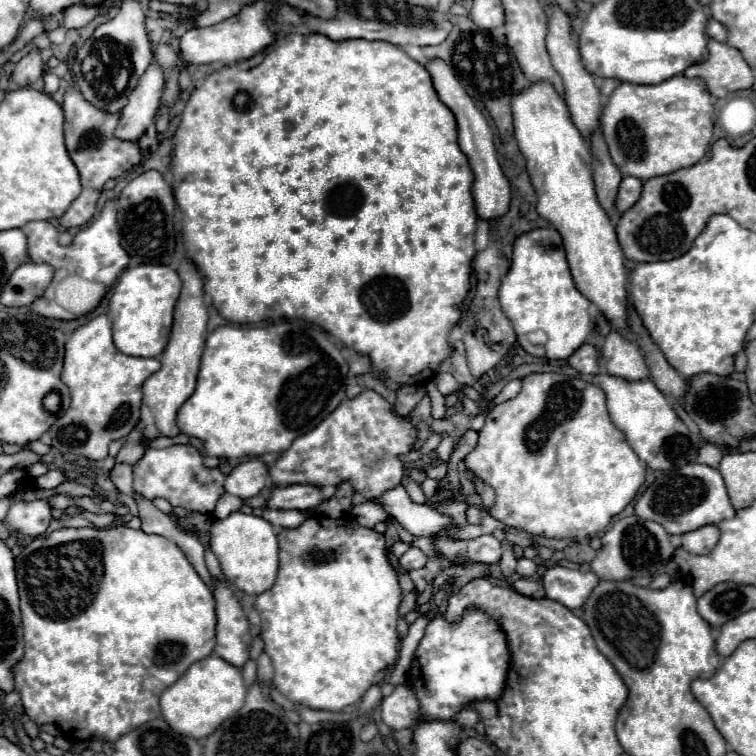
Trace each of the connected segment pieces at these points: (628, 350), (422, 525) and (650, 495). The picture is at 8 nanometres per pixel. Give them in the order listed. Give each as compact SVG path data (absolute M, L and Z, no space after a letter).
M610 331L602 345L602 369L628 381L646 379L648 367L636 343L622 337L620 331Z
M400 485L392 491L386 491L378 503L412 535L418 537L434 537L444 527L452 523L450 517L438 513L432 505L416 505L410 501L406 489Z
M688 463L658 477L638 499L634 513L640 519L660 523L670 535L682 535L686 531L700 529L704 525L718 525L724 519L732 519L736 509L730 503L724 479L718 469L700 463Z

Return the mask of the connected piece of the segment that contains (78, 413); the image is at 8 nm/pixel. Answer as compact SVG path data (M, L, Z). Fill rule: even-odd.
M98 315L96 319L88 321L80 329L72 333L72 337L66 343L66 353L64 353L64 367L62 367L62 381L68 385L72 403L68 411L50 427L50 437L52 437L52 447L56 447L60 453L74 453L74 455L84 455L88 459L106 459L108 457L108 447L114 439L124 439L132 427L136 425L140 417L140 403L142 403L142 385L144 381L154 375L160 369L158 359L144 359L144 357L130 357L124 355L116 349L112 341L112 321L108 315ZM80 429L84 429L86 439L78 439Z

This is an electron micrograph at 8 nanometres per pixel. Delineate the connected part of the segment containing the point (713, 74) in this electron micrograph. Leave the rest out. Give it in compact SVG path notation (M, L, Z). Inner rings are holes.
M708 39L708 51L708 61L688 67L684 71L686 77L704 79L714 97L726 97L728 93L750 89L754 85L754 73L738 49Z

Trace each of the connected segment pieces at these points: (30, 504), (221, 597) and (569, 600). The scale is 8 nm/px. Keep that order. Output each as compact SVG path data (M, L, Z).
M16 489L12 493L12 505L4 519L4 525L10 533L20 533L24 537L40 537L46 533L52 523L52 505L50 499L24 499L24 489Z
M214 581L216 597L216 649L214 653L226 663L242 669L248 661L248 647L252 643L248 619L244 617L240 601L234 597L234 591L224 583Z
M552 567L544 573L542 585L546 589L546 597L562 603L568 609L578 609L586 603L588 595L596 587L600 579L590 573L580 573L578 569Z

